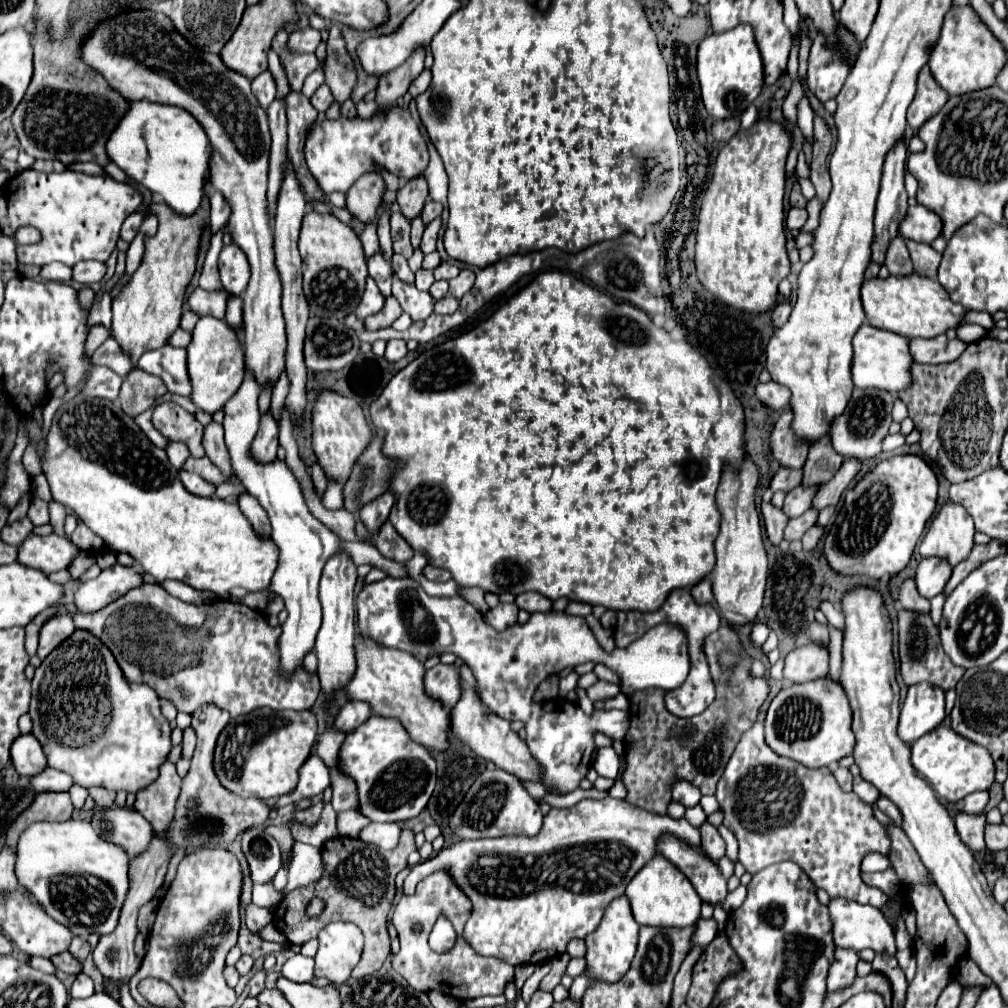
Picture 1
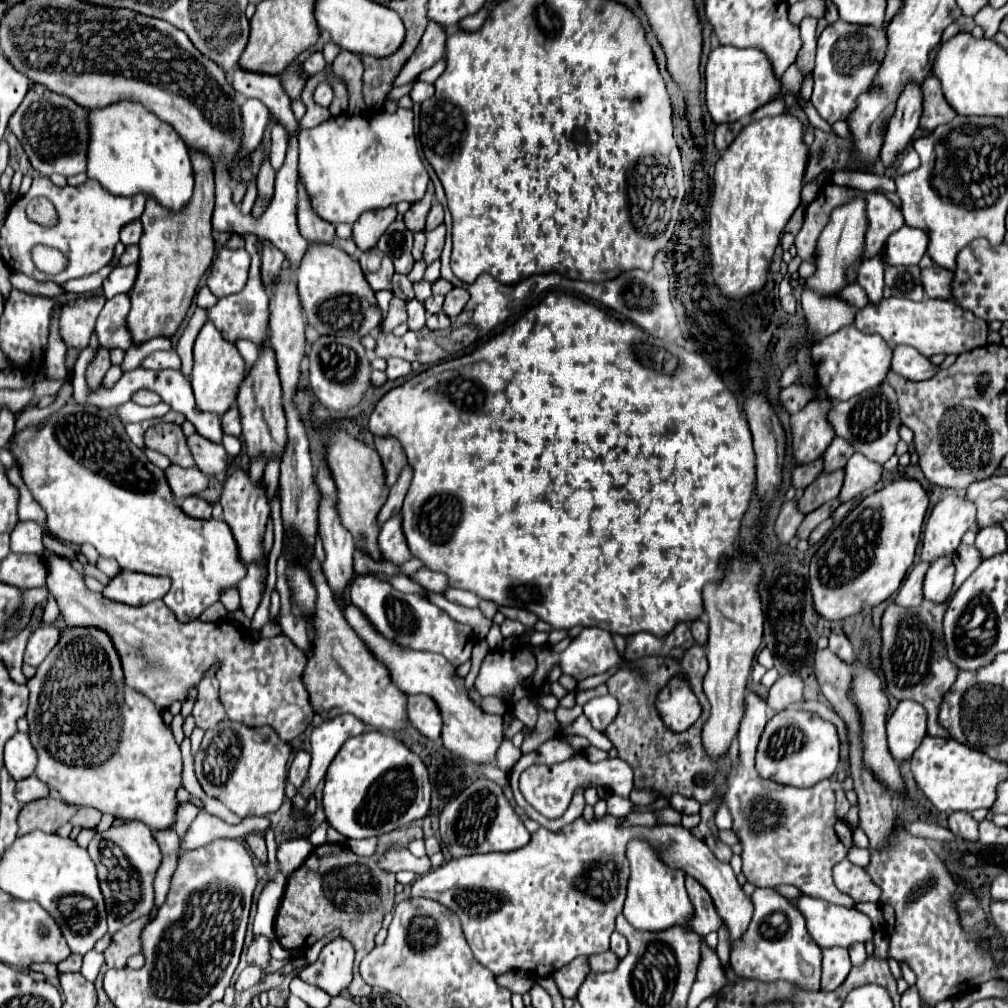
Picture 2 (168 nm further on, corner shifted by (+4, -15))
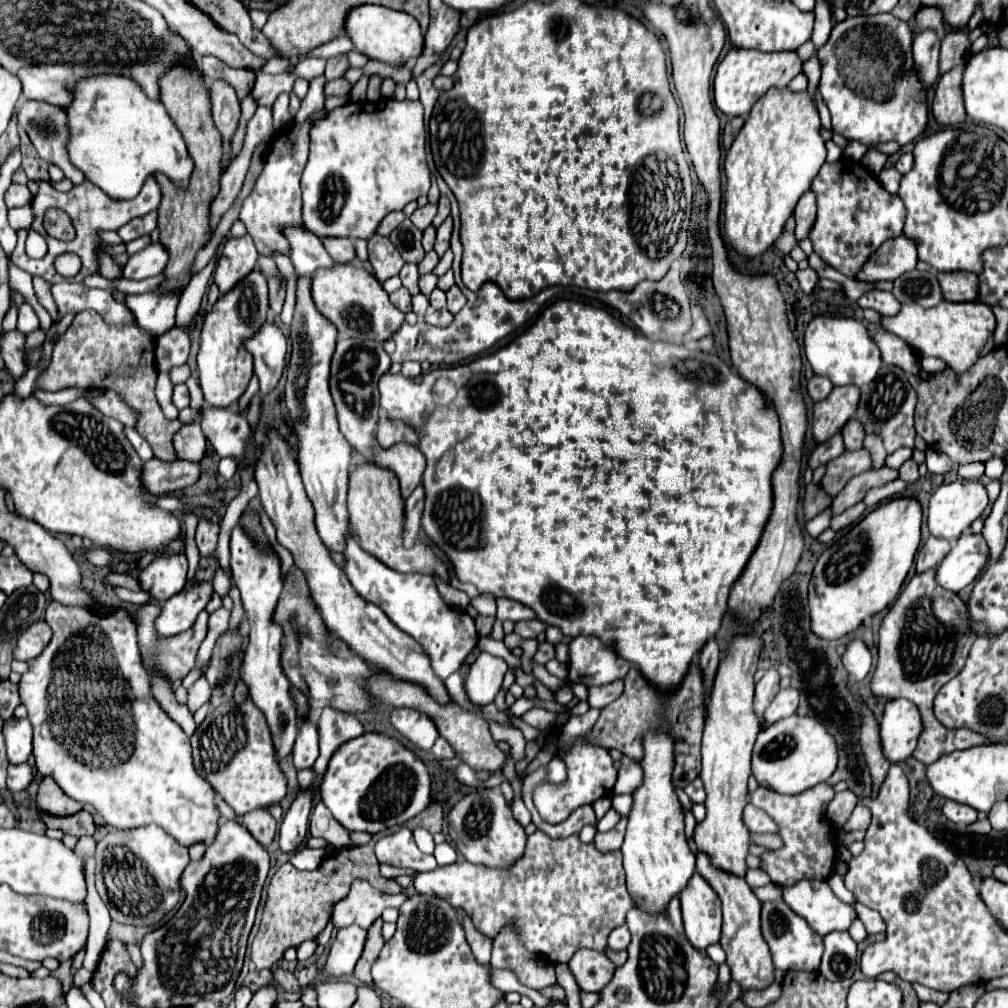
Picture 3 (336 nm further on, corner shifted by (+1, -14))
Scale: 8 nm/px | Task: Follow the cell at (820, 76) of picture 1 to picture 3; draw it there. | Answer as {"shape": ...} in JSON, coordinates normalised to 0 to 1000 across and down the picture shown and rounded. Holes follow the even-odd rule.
{"shape":[[[870,14],[870,16],[850,16],[830,22],[824,30],[820,44],[813,50],[814,62],[814,81],[813,93],[824,111],[826,129],[838,137],[846,137],[856,141],[858,145],[866,145],[870,141],[888,139],[894,145],[908,139],[920,125],[920,103],[916,93],[918,89],[908,77],[906,58],[904,58],[904,28],[902,24],[890,20],[886,14]]]}

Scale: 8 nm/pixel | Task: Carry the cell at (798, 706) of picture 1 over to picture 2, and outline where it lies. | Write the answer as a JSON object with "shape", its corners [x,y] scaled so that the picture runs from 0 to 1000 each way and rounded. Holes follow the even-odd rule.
{"shape":[[[778,703],[760,717],[750,743],[750,765],[756,773],[764,773],[774,779],[804,781],[827,769],[833,753],[831,745],[831,725],[823,715],[802,705]]]}

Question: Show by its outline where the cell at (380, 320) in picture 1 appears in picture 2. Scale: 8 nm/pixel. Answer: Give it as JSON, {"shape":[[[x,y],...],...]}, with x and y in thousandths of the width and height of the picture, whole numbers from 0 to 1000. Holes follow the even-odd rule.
{"shape":[[[391,295],[391,297],[387,299],[387,307],[385,307],[383,314],[381,314],[379,326],[385,330],[385,328],[389,328],[391,324],[395,324],[397,320],[401,320],[403,314],[405,314],[405,313],[403,313],[403,299],[397,297],[397,295]]]}

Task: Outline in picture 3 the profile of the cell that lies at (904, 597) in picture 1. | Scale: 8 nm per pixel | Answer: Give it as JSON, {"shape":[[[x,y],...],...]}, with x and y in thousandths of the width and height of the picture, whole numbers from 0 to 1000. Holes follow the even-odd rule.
{"shape":[[[922,532],[922,536],[918,538],[918,542],[912,546],[910,550],[910,558],[908,558],[908,567],[910,569],[916,569],[924,563],[928,563],[936,554],[938,550],[941,548],[943,540],[939,536],[934,536],[934,534],[926,534]]]}

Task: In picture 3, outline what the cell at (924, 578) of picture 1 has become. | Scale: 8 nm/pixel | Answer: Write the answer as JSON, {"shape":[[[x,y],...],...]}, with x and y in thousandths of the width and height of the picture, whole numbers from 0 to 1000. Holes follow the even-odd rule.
{"shape":[[[955,528],[953,534],[945,540],[941,550],[930,562],[928,575],[934,583],[951,587],[957,581],[963,581],[979,560],[981,544],[971,530]]]}

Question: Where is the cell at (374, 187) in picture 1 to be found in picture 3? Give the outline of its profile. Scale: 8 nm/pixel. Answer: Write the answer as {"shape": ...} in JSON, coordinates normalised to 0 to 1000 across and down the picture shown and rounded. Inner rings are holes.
{"shape":[[[388,210],[388,212],[384,212],[384,214],[378,218],[378,222],[376,222],[376,226],[374,226],[374,232],[386,234],[386,232],[400,220],[400,216],[402,216],[400,210]]]}

